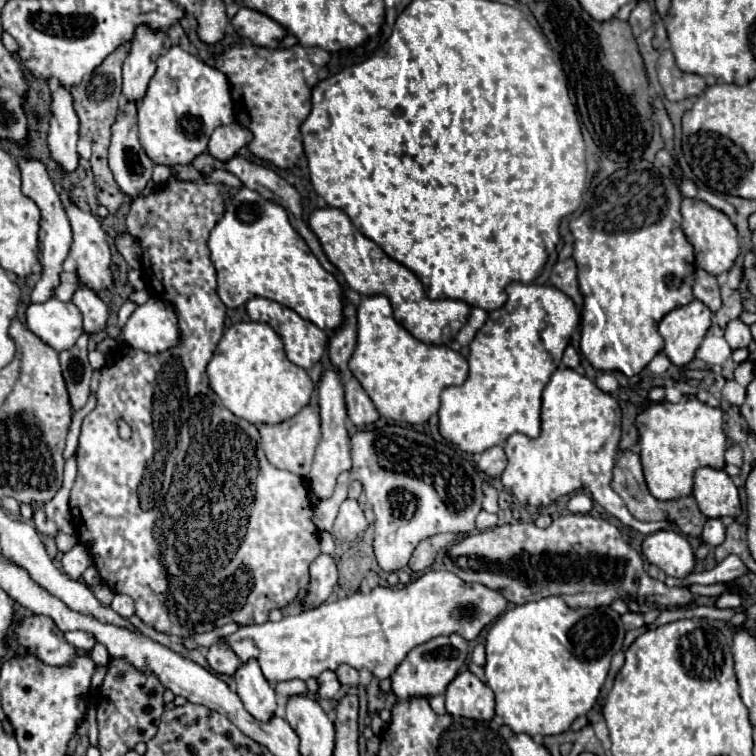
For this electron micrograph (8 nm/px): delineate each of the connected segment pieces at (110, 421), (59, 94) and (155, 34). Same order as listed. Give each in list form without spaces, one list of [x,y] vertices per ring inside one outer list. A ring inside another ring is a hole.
[[[171,179],[167,187],[159,187],[153,195],[135,199],[131,203],[129,215],[127,215],[127,231],[139,241],[141,247],[141,273],[147,283],[147,289],[151,295],[171,303],[179,315],[179,329],[181,329],[181,343],[177,347],[171,347],[157,355],[147,355],[141,351],[135,351],[133,347],[121,345],[107,353],[105,367],[101,371],[99,389],[97,389],[97,407],[83,419],[81,437],[79,437],[79,451],[77,451],[77,479],[71,489],[71,515],[75,531],[81,537],[81,543],[93,553],[93,561],[99,569],[101,579],[115,591],[125,593],[135,601],[135,613],[141,621],[153,625],[157,631],[163,631],[173,637],[189,637],[195,633],[207,633],[215,627],[221,627],[225,623],[239,623],[239,625],[251,625],[251,623],[265,623],[271,609],[281,609],[287,603],[295,601],[301,593],[307,591],[309,585],[309,565],[317,555],[321,555],[319,539],[317,539],[317,527],[311,521],[313,507],[307,497],[307,485],[305,481],[289,471],[277,469],[271,463],[265,463],[263,453],[259,451],[257,457],[257,445],[259,445],[259,431],[255,425],[235,419],[233,413],[225,409],[225,405],[219,401],[215,393],[211,393],[209,379],[205,373],[207,363],[213,357],[213,351],[223,335],[225,325],[225,305],[217,295],[217,279],[215,279],[215,267],[209,259],[207,239],[211,229],[217,225],[217,221],[223,217],[225,205],[221,197],[221,187],[213,183],[191,183],[191,181],[179,181]],[[117,419],[123,419],[131,427],[131,439],[121,441],[119,437],[119,425]]]
[[[59,87],[53,93],[47,145],[51,159],[61,167],[63,173],[73,173],[79,165],[77,131],[79,131],[79,119],[73,109],[71,93],[67,87]]]
[[[139,25],[131,39],[131,51],[123,63],[123,97],[139,103],[147,91],[149,79],[155,73],[155,61],[167,41],[163,29],[155,31],[149,25]]]

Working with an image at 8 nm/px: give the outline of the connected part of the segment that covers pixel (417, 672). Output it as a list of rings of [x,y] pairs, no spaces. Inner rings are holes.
[[[447,635],[447,637],[433,637],[431,641],[425,641],[423,645],[417,645],[407,653],[407,657],[395,667],[391,675],[391,691],[397,699],[409,699],[409,697],[433,697],[445,693],[447,685],[453,681],[457,671],[465,665],[467,657],[467,641],[459,635]]]

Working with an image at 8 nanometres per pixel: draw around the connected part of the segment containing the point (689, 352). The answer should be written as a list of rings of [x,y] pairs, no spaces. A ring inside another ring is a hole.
[[[693,299],[661,319],[659,335],[665,339],[663,351],[673,365],[683,367],[695,357],[695,351],[711,325],[711,315],[707,305]]]

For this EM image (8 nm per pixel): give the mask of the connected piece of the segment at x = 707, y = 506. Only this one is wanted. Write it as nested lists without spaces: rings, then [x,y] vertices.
[[[701,467],[695,473],[693,495],[705,517],[739,517],[741,503],[735,483],[725,471],[713,467]]]

